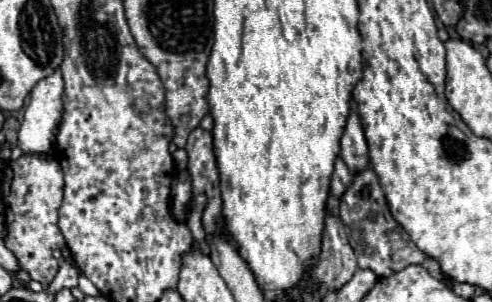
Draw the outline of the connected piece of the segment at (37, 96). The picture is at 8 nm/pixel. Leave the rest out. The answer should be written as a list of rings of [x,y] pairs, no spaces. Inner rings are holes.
[[[57,67],[53,75],[41,79],[31,89],[31,103],[19,129],[23,153],[53,153],[59,119],[63,113],[63,77]]]

